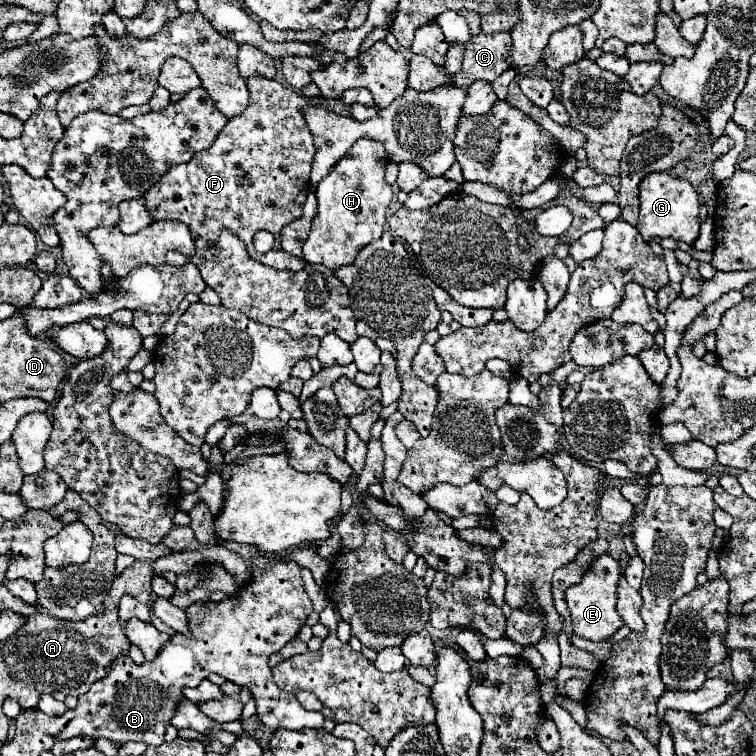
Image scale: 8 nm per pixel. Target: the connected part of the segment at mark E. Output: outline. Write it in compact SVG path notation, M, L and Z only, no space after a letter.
M608 553L600 555L594 565L590 567L590 573L582 575L582 581L568 587L564 593L570 617L572 617L572 627L578 637L584 637L588 641L604 641L612 637L622 625L622 617L616 611L616 585L618 585L620 569L618 561L610 557Z

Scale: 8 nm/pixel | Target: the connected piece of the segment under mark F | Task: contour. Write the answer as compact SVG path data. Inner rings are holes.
M250 77L246 79L246 87L250 91L248 107L226 123L226 129L222 129L222 133L216 137L210 149L196 153L192 161L186 165L174 165L174 169L170 169L170 173L166 173L166 177L162 177L162 181L146 193L144 203L154 221L170 219L186 223L194 237L196 249L206 249L214 245L218 233L226 227L238 233L238 237L246 243L252 259L266 263L272 269L300 271L304 267L304 261L282 251L278 237L284 225L292 223L302 215L302 207L306 203L306 191L310 183L310 169L314 157L312 135L306 121L302 119L302 107L308 105L308 99L294 93L290 87L284 87L278 81L266 81L266 77ZM260 229L270 231L275 238L274 247L264 254L258 253L252 245L254 233Z

